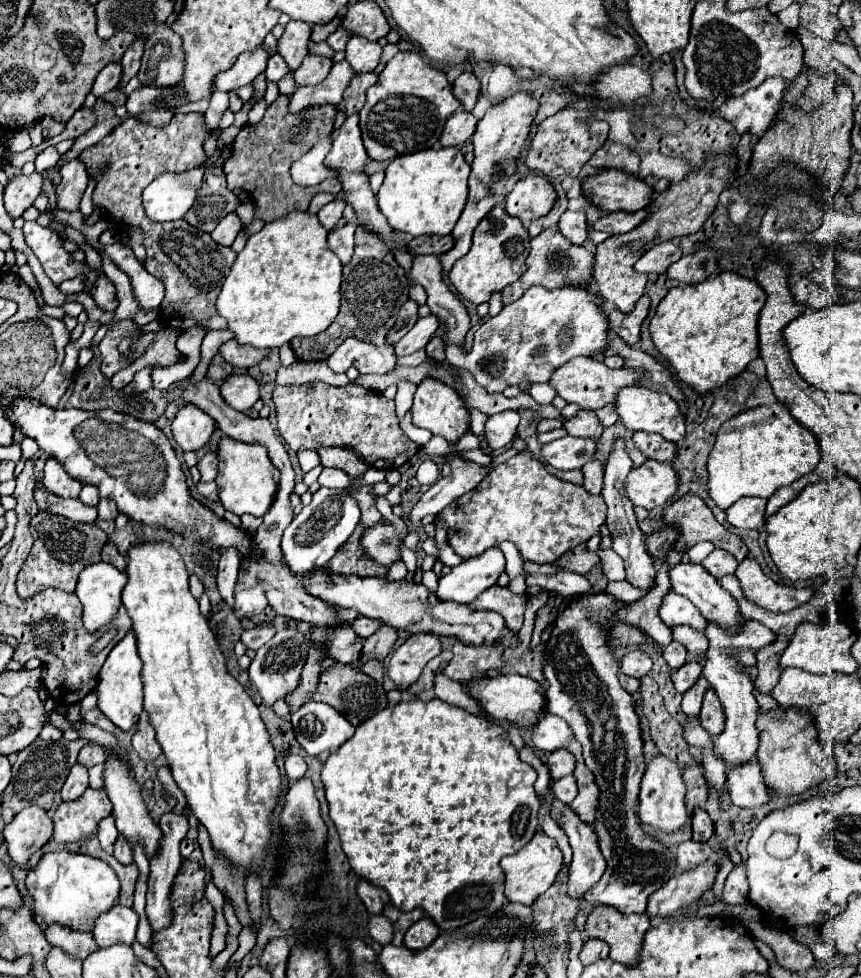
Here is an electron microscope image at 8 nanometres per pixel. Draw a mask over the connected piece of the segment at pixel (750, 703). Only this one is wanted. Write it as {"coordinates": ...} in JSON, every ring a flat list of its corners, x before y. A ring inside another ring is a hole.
{"coordinates":[[746,621,742,631,736,633,736,635,726,635,720,627,716,627,714,623,708,623,706,627,706,637,710,641,710,651,708,651,708,659,706,659,706,665,702,669,702,675,706,677,706,681,710,683,710,687,716,691,720,703,722,703,722,709,726,713,726,729,722,735,718,735,714,739,714,755,718,759,724,761,726,765,726,773,738,765,744,765,744,763,750,763,756,749,758,749,758,729,756,729,756,719,758,719,758,703,752,695,754,691,754,685,752,681,742,673,742,663,734,661,732,657,728,657,724,653,726,647,742,647,742,649,762,649,766,647,766,643,772,643,776,639,776,635,768,629,768,627,762,627,762,623,752,623,752,621]]}

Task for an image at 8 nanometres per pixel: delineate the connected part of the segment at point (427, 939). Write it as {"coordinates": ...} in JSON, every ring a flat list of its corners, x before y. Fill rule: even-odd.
{"coordinates":[[424,917,424,919,420,919,418,923,414,923,408,931,406,931,406,935,404,935,404,945,408,947,408,949,424,949,424,947,428,947,436,937,438,937,438,927,434,925,434,921,432,919,428,919,428,917]]}

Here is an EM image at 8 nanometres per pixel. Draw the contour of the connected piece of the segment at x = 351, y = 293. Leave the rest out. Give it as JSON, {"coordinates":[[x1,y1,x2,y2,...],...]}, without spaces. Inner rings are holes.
{"coordinates":[[358,225,354,259,348,265,344,265,342,307,338,319,334,319,334,323,320,335,292,339,290,341,292,349,300,361,324,361,348,337,356,337,372,345,384,345,386,333,396,321,398,307,406,299,408,299,408,283,404,277,404,269,396,263,392,251,386,247,386,243,382,243,382,239,378,239,374,233]]}

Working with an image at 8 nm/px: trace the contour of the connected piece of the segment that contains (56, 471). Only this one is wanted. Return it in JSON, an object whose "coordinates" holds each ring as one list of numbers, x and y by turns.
{"coordinates":[[48,457,44,467,44,479,42,479,46,491,60,495,60,497,78,497,82,483,70,475,66,475,62,463,54,457]]}

